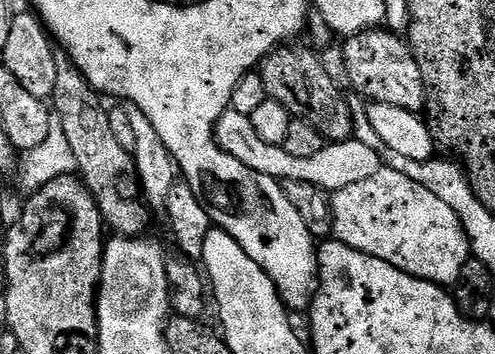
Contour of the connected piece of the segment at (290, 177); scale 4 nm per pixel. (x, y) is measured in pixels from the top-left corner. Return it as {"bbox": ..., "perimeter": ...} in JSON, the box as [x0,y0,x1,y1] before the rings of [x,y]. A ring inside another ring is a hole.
{"bbox":[216,107,382,191],"perimeter":[[[231,107],[218,119],[216,124],[216,141],[238,163],[246,163],[254,171],[262,171],[262,175],[270,175],[278,182],[301,181],[302,183],[314,183],[314,187],[322,187],[329,191],[335,191],[342,187],[350,187],[350,183],[362,183],[362,179],[370,179],[370,175],[378,175],[382,168],[380,153],[374,151],[374,147],[366,147],[366,143],[355,139],[350,141],[337,141],[325,144],[318,155],[310,155],[310,159],[298,159],[290,155],[283,145],[266,143],[262,135],[254,129],[251,117],[234,111]]]}

